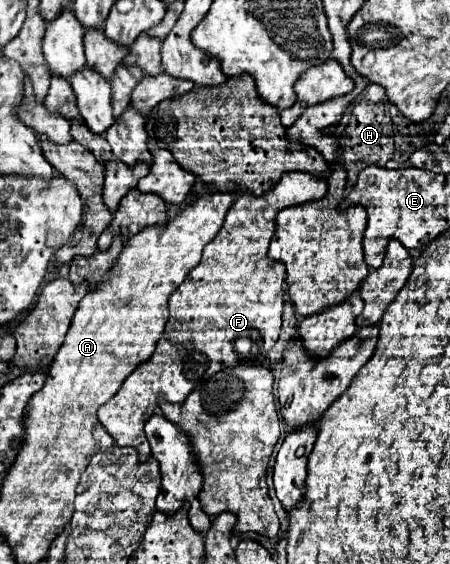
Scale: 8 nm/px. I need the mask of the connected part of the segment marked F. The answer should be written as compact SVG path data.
M285 173L279 183L265 195L255 197L249 193L241 193L235 203L229 207L225 223L215 239L205 247L201 263L191 269L185 281L177 287L177 291L169 299L169 321L157 347L149 361L141 363L123 383L119 393L109 399L105 405L99 407L99 421L109 431L119 447L135 447L139 451L141 461L149 459L149 443L143 425L159 407L159 401L165 399L169 403L183 403L187 395L205 383L217 371L237 367L237 365L267 365L267 363L253 363L267 359L267 353L275 345L281 329L281 313L283 313L283 285L285 285L285 265L281 261L273 261L267 257L267 249L275 231L275 215L277 211L301 205L307 201L321 199L327 191L325 179L305 175L305 173Z

